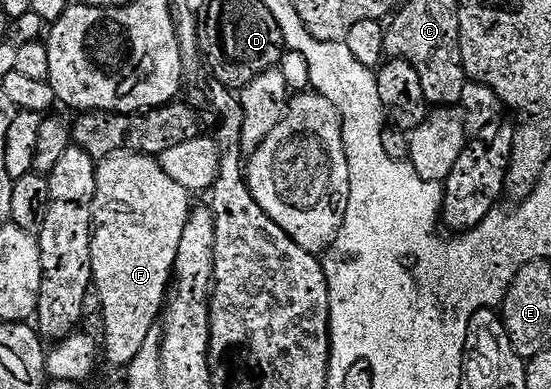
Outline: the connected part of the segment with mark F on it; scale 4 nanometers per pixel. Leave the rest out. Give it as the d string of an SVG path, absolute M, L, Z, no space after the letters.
M117 151L115 155L109 155L108 158L98 163L98 172L96 173L96 197L94 198L94 226L90 236L90 248L92 249L92 273L94 281L93 290L98 291L98 299L102 302L102 311L100 310L100 318L102 324L106 326L104 342L106 342L106 351L104 347L104 359L110 363L115 363L121 369L129 368L130 363L136 357L136 353L140 353L140 349L144 345L144 341L155 330L154 322L159 322L160 316L164 311L164 304L168 299L168 292L172 287L172 272L174 270L174 262L176 261L176 253L180 249L180 237L184 237L184 225L190 219L192 210L191 192L184 189L184 185L180 185L176 181L172 181L172 177L168 177L168 173L162 167L161 162L153 155L141 155L135 151Z

